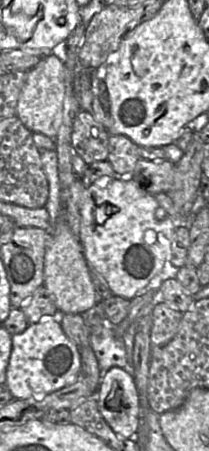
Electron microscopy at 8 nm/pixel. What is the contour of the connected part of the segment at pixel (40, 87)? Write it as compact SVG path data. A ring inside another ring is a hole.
M54 54L43 56L34 68L27 71L26 81L18 99L17 117L32 133L42 133L55 139L62 123L66 87L65 64Z

